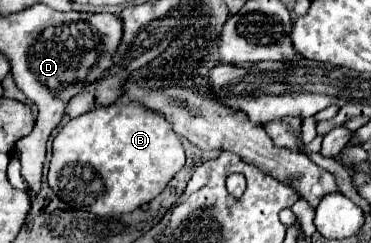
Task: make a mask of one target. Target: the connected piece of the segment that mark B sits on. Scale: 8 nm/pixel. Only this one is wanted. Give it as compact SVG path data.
M113 103L71 119L53 139L49 187L61 201L95 215L119 215L155 199L185 165L185 151L171 123L141 105Z

